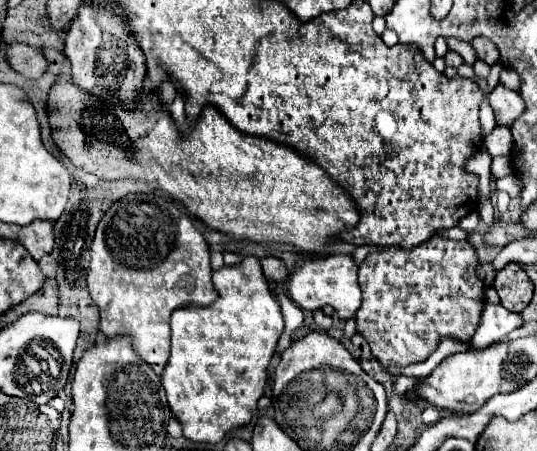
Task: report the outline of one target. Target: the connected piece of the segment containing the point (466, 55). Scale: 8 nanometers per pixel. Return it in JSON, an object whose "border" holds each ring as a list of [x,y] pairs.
{"border":[[[447,39],[447,41],[449,41],[449,49],[457,51],[457,53],[465,59],[467,65],[473,65],[473,63],[477,61],[477,55],[475,55],[475,51],[471,49],[469,43],[465,43],[465,41],[457,41],[457,39]]]}

